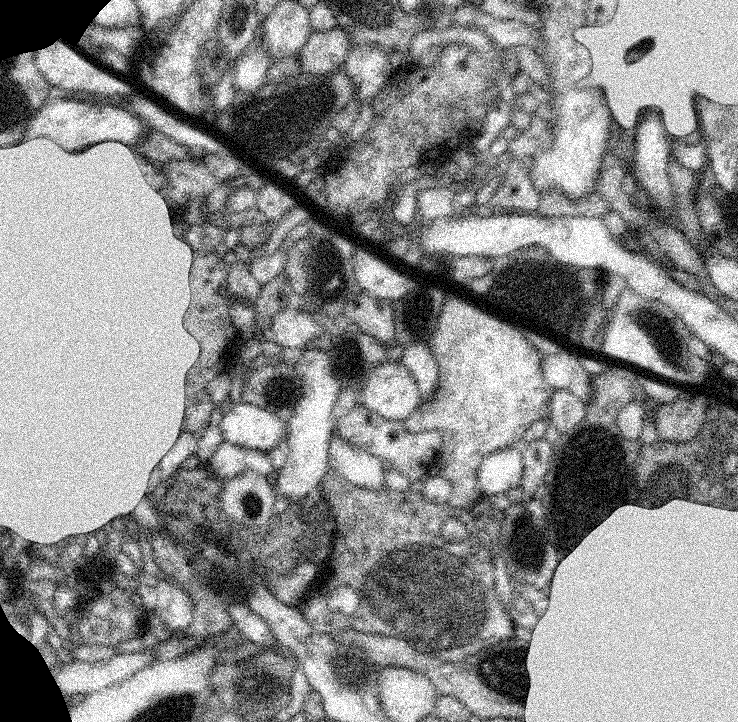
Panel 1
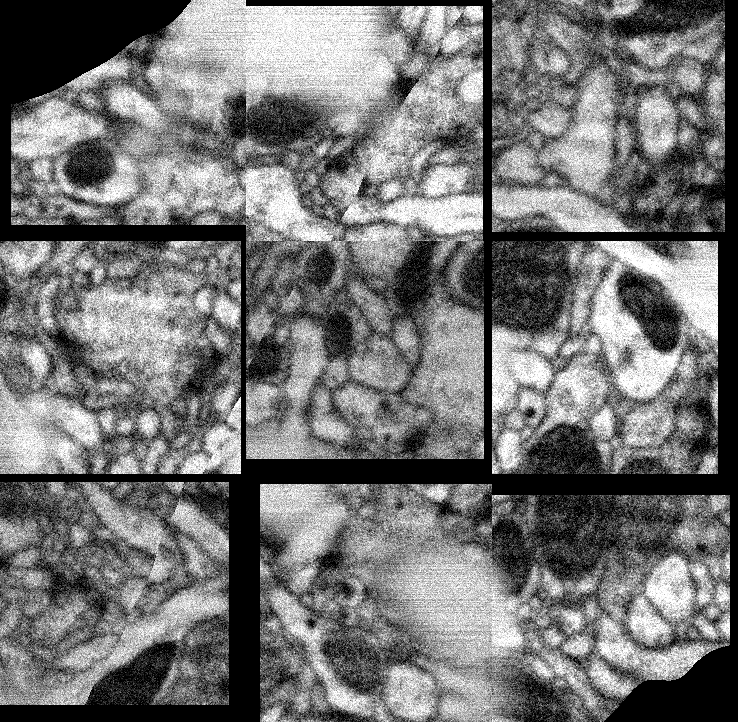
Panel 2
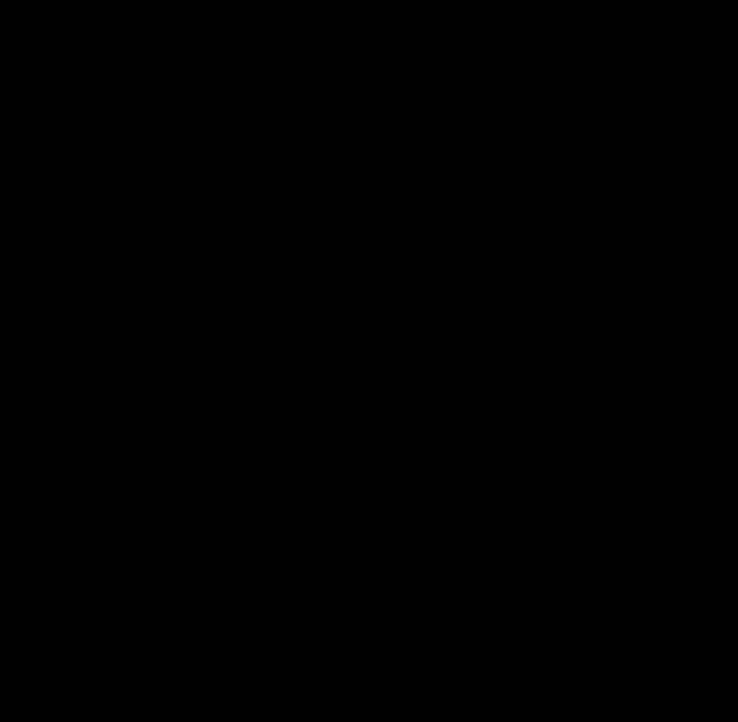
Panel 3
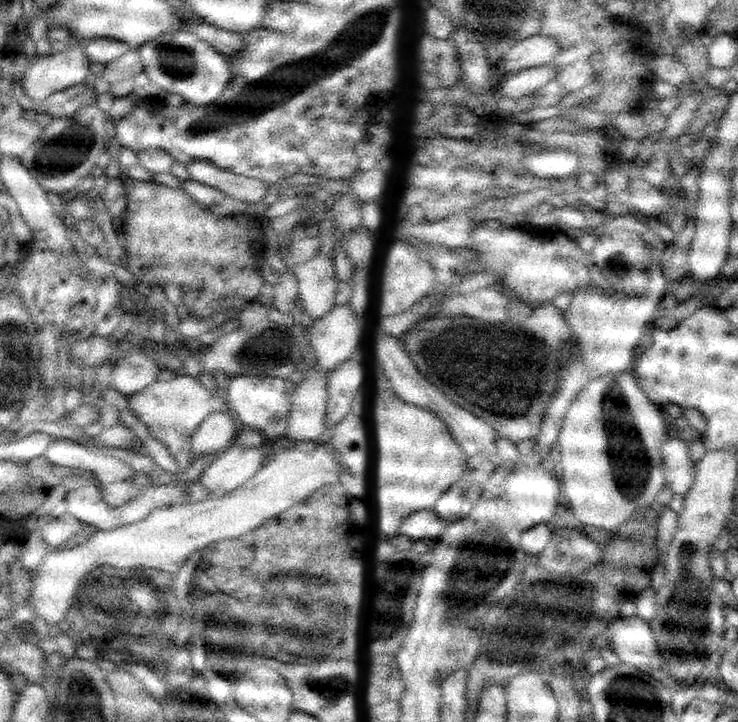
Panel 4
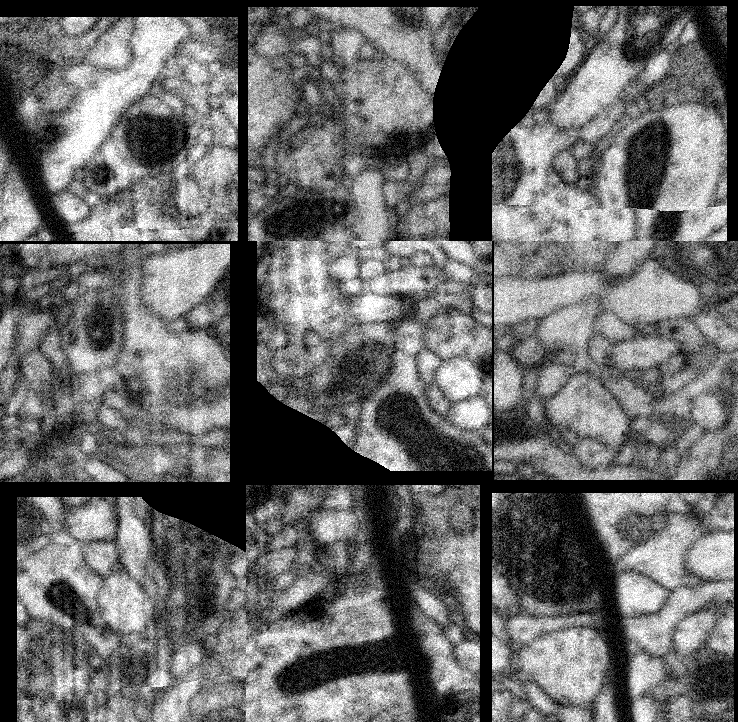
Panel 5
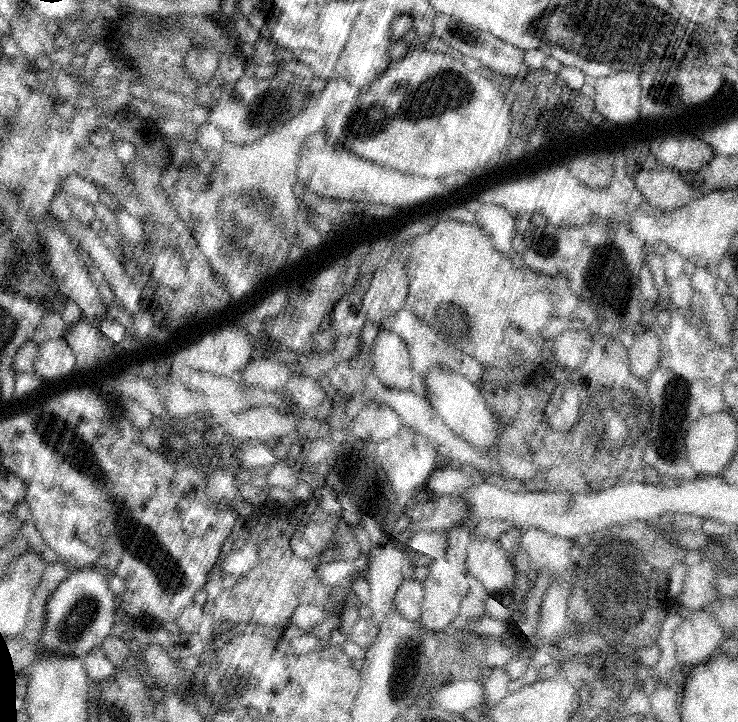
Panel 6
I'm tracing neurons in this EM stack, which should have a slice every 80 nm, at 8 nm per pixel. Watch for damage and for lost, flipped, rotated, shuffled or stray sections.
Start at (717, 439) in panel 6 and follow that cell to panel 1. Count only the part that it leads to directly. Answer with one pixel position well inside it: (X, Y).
(408, 698)

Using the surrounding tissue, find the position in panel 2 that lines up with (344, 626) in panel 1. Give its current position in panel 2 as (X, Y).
(349, 616)

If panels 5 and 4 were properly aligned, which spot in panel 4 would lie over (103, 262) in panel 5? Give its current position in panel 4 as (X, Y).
(649, 334)

